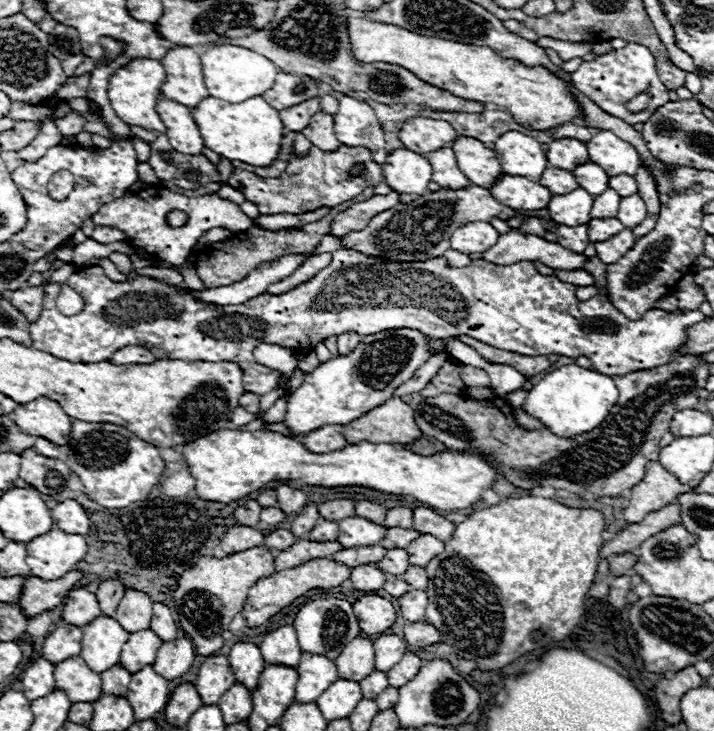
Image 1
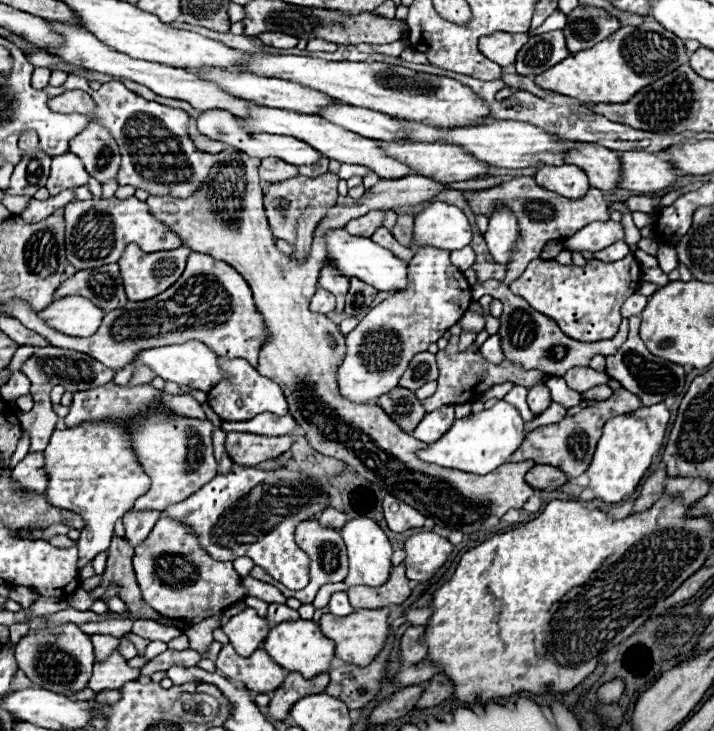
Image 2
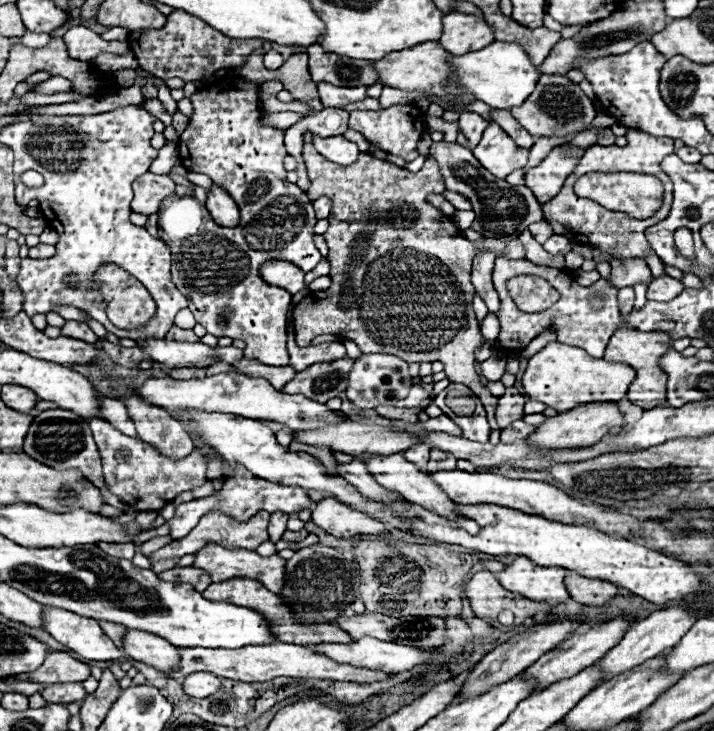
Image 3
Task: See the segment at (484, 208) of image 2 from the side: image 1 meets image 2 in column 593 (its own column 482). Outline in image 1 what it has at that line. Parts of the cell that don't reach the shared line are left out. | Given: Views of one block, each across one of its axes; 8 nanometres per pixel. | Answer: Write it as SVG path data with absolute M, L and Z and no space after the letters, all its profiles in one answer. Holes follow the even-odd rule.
M468 186L460 190L438 190L420 196L410 204L398 204L392 210L376 214L370 224L360 230L344 236L344 248L352 248L370 256L380 256L386 260L414 262L442 256L450 248L450 236L456 228L470 222L490 222L492 218L510 220L518 212L498 204L488 190L480 186Z

